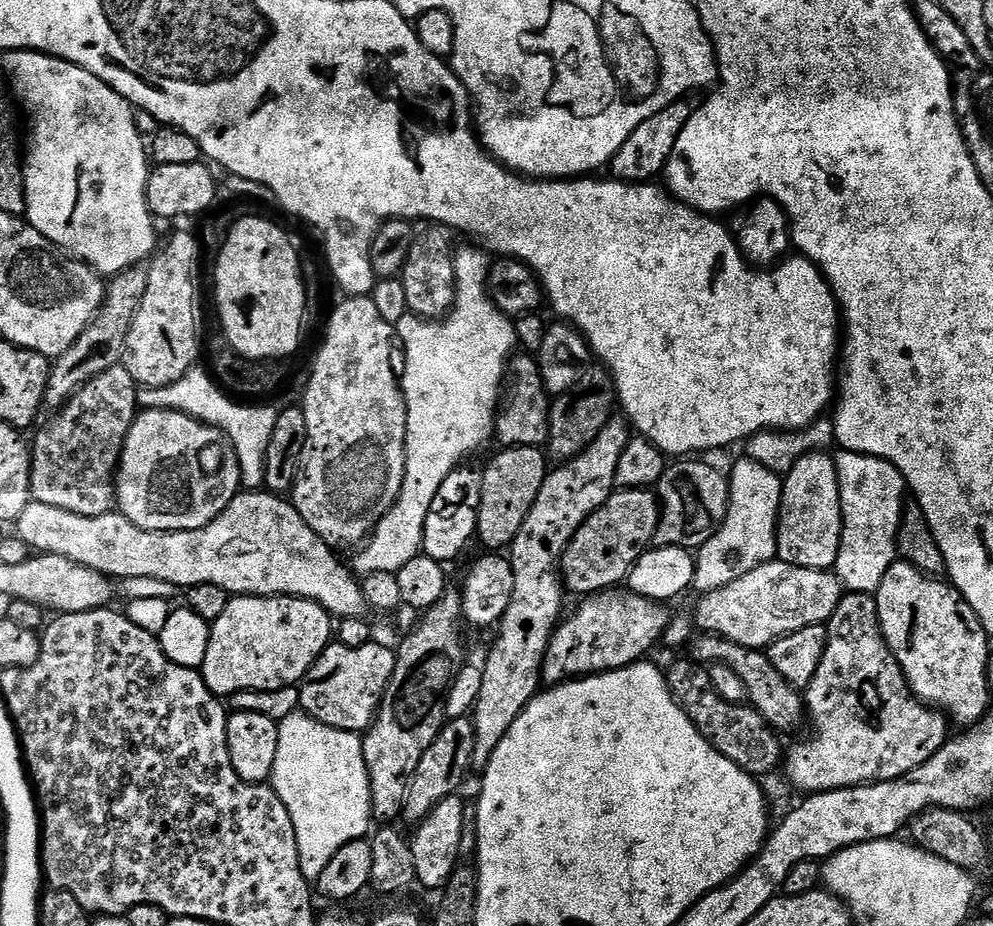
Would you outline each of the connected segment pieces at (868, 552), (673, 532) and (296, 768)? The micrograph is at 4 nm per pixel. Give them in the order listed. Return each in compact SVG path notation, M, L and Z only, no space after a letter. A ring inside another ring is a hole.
M841 451L839 455L844 529L834 571L848 592L872 594L898 556L896 535L900 529L900 514L906 503L904 476L893 464L877 456L846 451Z
M680 458L669 463L664 469L658 485L658 499L660 502L660 521L656 531L655 543L661 548L686 548L697 550L715 534L717 528L726 518L728 504L729 477L718 469L703 464L700 458Z
M300 710L279 721L279 726L278 758L270 784L294 822L302 874L316 882L338 852L352 840L363 839L373 823L364 741L355 732L331 728Z

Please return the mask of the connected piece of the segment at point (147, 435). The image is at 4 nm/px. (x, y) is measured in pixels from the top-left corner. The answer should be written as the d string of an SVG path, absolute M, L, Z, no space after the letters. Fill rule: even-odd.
M147 409L137 415L116 473L118 511L134 526L151 532L205 528L241 488L240 460L222 429L170 409Z

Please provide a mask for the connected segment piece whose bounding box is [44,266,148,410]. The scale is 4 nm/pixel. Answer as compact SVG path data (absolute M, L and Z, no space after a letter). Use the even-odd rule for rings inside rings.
M144 266L128 268L119 276L111 277L100 313L89 322L70 350L55 357L48 379L48 390L44 395L44 403L49 409L52 407L52 410L59 410L65 407L81 386L123 361L126 338L134 326L138 306L142 306L142 298L146 298L147 286L148 268Z

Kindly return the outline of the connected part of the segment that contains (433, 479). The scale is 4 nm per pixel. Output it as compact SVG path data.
M471 246L455 253L456 300L452 310L442 322L421 320L407 314L394 325L395 335L404 343L404 368L402 364L402 387L406 402L406 478L398 494L395 506L378 522L378 526L366 543L355 553L354 568L361 577L379 572L402 570L406 562L421 555L426 530L426 514L434 502L434 494L442 490L442 482L471 452L476 452L488 436L493 435L498 405L502 400L504 373L508 361L517 351L516 326L509 317L503 316L488 296L488 270L490 256L483 247Z

